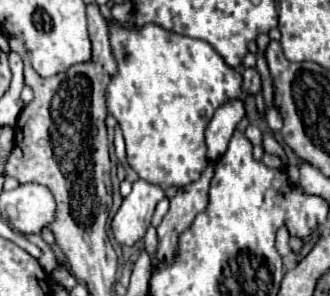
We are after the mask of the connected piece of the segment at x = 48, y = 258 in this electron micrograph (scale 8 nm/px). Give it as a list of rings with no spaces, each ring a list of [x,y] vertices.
[[[27,236],[27,238],[43,250],[43,256],[41,256],[39,264],[43,266],[43,270],[45,270],[47,274],[51,274],[51,272],[53,272],[53,268],[57,266],[57,260],[55,260],[55,254],[53,254],[53,250],[49,248],[49,244],[45,244],[45,242],[41,240],[41,236]]]

